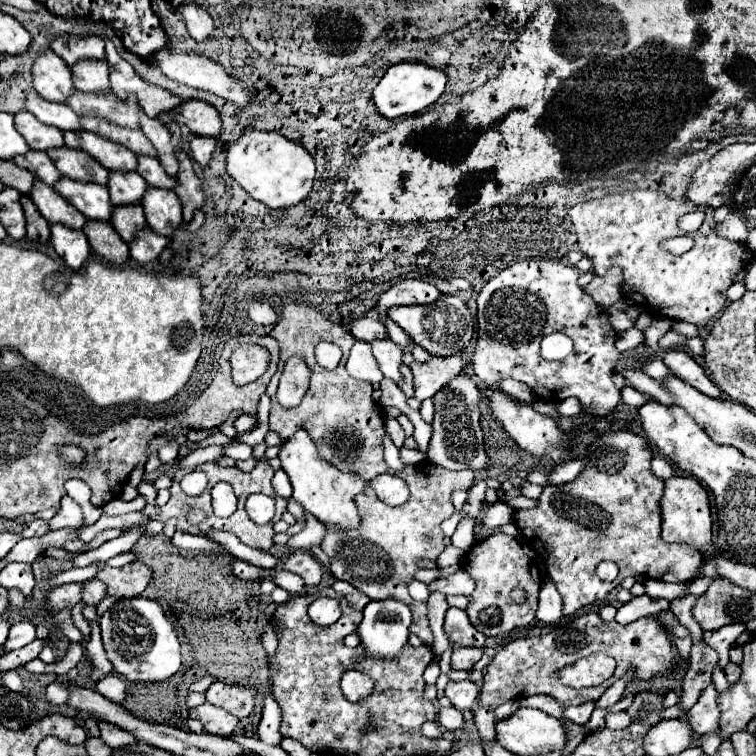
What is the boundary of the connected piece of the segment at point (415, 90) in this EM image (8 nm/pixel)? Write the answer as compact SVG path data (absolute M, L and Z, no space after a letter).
M415 61L397 63L387 69L387 73L379 81L379 85L373 89L373 103L375 103L377 111L387 119L415 115L439 99L439 95L445 91L445 83L447 83L447 77L439 69L427 67L427 65L415 63Z

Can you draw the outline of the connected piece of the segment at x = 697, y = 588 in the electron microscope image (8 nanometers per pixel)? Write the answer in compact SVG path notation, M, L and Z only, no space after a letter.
M697 577L695 581L689 583L689 591L693 595L703 595L707 591L707 587L711 585L711 581L713 581L713 577Z

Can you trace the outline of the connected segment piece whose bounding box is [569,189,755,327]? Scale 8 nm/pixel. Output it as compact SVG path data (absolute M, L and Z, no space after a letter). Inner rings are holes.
M649 189L647 191L627 191L627 193L613 193L603 199L585 201L585 203L575 205L569 211L569 217L571 217L575 233L577 233L579 249L585 257L589 257L593 261L595 275L603 277L603 275L607 275L607 271L611 267L619 267L623 273L621 291L629 303L637 305L641 311L655 311L655 313L649 313L653 317L669 317L673 321L689 321L697 327L705 327L721 311L721 307L727 301L725 291L733 283L733 277L739 271L743 271L749 265L749 261L755 257L755 251L751 251L745 243L729 241L729 239L723 239L717 235L717 221L713 219L711 207L697 207L685 199L677 201L659 191L649 191ZM689 211L705 213L705 221L699 227L699 231L685 233L677 227L677 219ZM681 235L693 237L695 245L691 251L687 251L683 255L671 255L669 251L665 251L661 247L661 243L665 239L681 237Z

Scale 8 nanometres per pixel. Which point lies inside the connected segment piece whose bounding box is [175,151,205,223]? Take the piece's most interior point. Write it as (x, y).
(188, 189)

